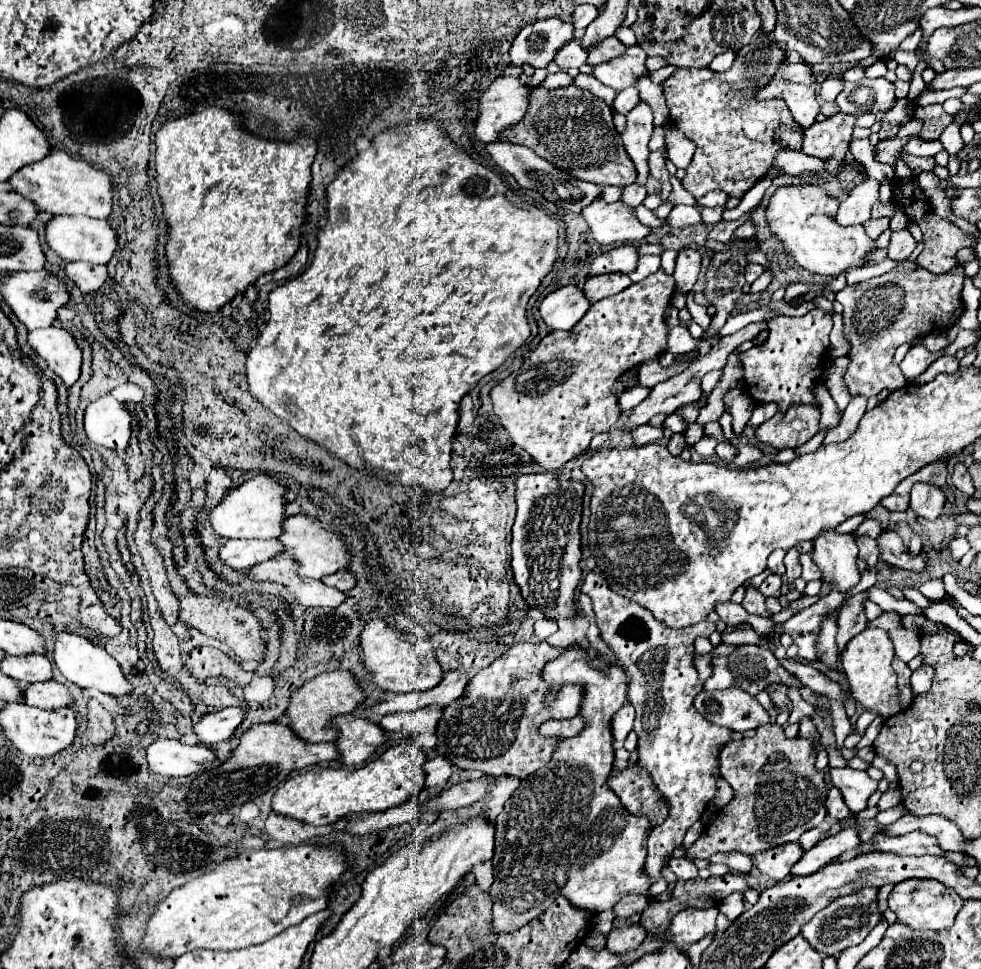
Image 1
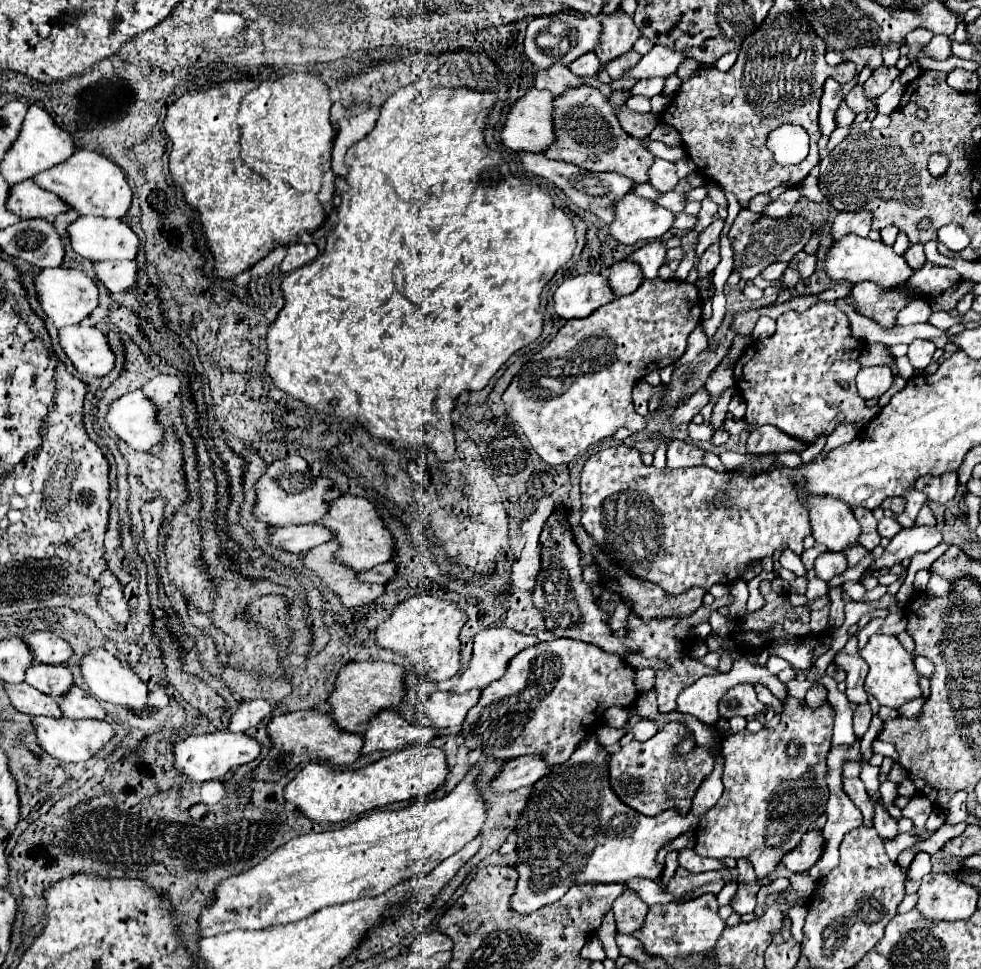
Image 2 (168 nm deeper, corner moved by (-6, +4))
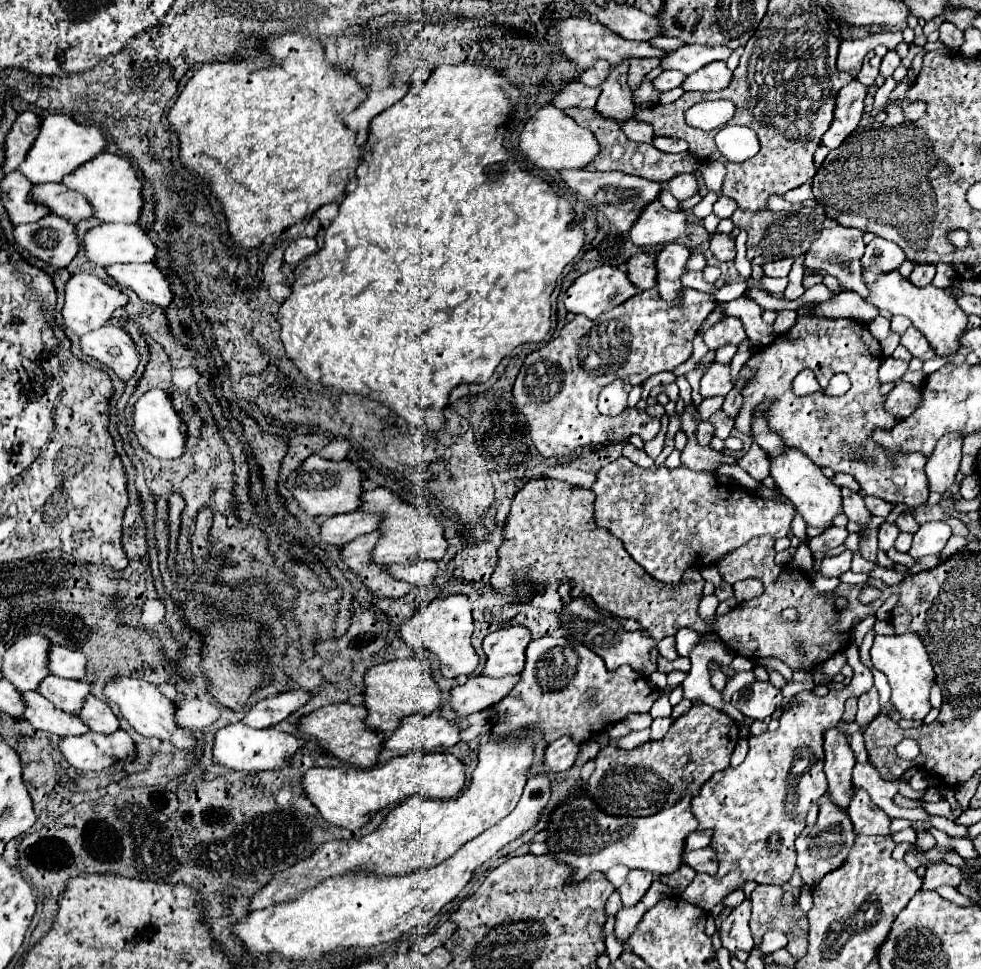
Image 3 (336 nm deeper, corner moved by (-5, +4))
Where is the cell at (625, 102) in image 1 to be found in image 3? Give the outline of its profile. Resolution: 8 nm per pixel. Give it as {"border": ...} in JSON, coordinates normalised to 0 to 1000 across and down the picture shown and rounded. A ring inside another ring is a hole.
{"border":[[[678,72],[678,74],[674,74],[664,87],[668,89],[668,93],[678,95],[678,93],[690,91],[690,89],[696,85],[696,80],[698,80],[698,76],[692,76],[690,72]]]}

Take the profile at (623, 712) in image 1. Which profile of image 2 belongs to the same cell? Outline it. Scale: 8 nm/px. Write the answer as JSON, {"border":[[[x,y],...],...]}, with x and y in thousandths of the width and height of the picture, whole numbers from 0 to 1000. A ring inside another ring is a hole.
{"border":[[[640,745],[636,751],[632,751],[632,753],[622,751],[622,749],[614,749],[614,751],[608,755],[608,764],[610,764],[612,770],[620,772],[620,770],[624,770],[624,768],[630,768],[630,764],[638,757],[640,751],[642,751],[642,745]]]}

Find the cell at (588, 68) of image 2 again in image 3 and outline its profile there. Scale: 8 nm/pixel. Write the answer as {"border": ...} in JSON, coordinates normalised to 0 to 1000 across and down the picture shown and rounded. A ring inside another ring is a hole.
{"border":[[[609,62],[602,70],[598,70],[596,74],[590,76],[590,83],[598,89],[611,89],[611,85],[615,85],[615,80],[619,78],[619,72],[621,72],[621,64]]]}

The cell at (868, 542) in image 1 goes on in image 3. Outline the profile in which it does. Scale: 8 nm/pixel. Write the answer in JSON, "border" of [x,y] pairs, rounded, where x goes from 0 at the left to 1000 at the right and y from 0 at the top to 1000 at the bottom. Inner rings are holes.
{"border":[[[857,504],[857,510],[859,510],[859,528],[861,528],[861,533],[865,535],[865,539],[872,539],[872,541],[878,543],[876,553],[882,555],[882,547],[888,539],[888,528],[884,526],[884,522],[880,518],[880,512],[874,510],[874,508],[867,508],[865,504]]]}

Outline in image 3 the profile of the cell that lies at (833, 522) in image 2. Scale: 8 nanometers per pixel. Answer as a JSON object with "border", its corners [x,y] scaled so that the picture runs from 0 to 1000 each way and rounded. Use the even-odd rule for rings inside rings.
{"border":[[[780,417],[776,419],[770,436],[768,436],[768,454],[786,469],[786,491],[792,499],[792,504],[796,506],[798,512],[802,512],[812,528],[819,533],[819,537],[823,539],[823,543],[829,543],[829,545],[835,545],[839,549],[843,549],[847,543],[849,543],[849,535],[853,530],[859,528],[859,518],[857,518],[857,506],[855,502],[851,502],[845,493],[841,493],[837,489],[837,483],[831,481],[819,466],[810,464],[810,462],[802,462],[800,456],[792,450],[792,448],[786,448],[782,444],[782,438],[780,438],[780,431],[778,431],[778,421]]]}

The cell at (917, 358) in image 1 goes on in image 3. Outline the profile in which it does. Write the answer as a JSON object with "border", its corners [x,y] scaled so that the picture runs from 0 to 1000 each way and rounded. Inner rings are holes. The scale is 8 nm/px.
{"border":[[[927,336],[925,343],[918,347],[918,355],[937,372],[949,372],[949,369],[955,369],[955,363],[949,361],[949,355],[945,353],[943,345],[937,343],[933,336]]]}

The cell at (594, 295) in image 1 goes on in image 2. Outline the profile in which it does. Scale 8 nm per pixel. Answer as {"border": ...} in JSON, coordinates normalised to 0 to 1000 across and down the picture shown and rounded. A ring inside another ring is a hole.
{"border":[[[634,268],[634,270],[626,272],[622,277],[622,285],[620,285],[624,299],[630,305],[644,303],[654,293],[654,289],[656,289],[656,283],[654,283],[652,275],[648,275],[648,270],[642,270],[642,268]]]}

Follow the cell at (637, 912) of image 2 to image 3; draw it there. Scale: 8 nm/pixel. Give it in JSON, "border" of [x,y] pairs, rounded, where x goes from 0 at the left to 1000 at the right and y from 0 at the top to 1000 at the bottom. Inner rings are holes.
{"border":[[[643,898],[637,912],[631,916],[633,923],[633,931],[635,935],[647,935],[655,923],[662,918],[666,910],[666,902],[657,900],[657,898]]]}

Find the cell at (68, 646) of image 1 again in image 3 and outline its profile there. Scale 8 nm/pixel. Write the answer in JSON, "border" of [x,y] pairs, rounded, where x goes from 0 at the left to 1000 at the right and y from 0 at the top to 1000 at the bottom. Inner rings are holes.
{"border":[[[115,698],[115,700],[109,700],[107,702],[107,720],[115,727],[121,729],[123,737],[131,743],[131,747],[146,760],[150,762],[162,762],[162,764],[172,764],[176,766],[178,770],[182,770],[185,774],[197,774],[199,770],[199,762],[193,753],[187,753],[182,751],[178,745],[176,745],[176,737],[178,737],[178,729],[174,722],[170,722],[156,706],[144,702],[144,700],[131,700],[131,698]]]}

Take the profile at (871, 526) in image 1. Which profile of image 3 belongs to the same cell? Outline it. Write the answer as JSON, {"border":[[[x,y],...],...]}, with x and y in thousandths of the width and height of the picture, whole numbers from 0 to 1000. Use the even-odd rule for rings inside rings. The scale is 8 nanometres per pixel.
{"border":[[[900,539],[900,541],[896,543],[896,568],[902,568],[902,570],[904,570],[906,566],[910,566],[914,551],[916,551],[916,545],[914,545],[912,541]]]}

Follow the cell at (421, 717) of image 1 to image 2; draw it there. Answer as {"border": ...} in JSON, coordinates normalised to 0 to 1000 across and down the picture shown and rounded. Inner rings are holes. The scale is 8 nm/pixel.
{"border":[[[491,710],[477,712],[473,716],[446,712],[430,729],[426,729],[424,735],[430,741],[430,747],[442,751],[469,751],[473,745],[473,737],[477,737],[477,733],[485,729],[489,714]]]}

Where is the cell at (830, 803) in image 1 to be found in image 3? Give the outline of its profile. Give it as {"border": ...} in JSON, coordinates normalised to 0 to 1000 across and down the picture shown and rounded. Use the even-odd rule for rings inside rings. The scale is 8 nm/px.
{"border":[[[872,813],[863,838],[872,852],[872,861],[906,861],[908,844],[900,836],[890,832],[886,819],[880,813]]]}

